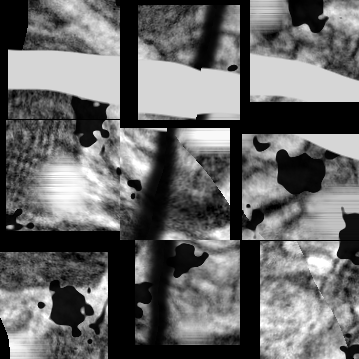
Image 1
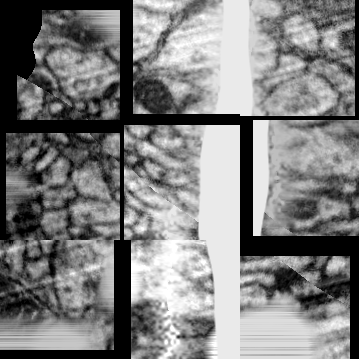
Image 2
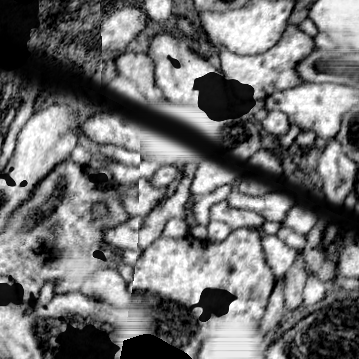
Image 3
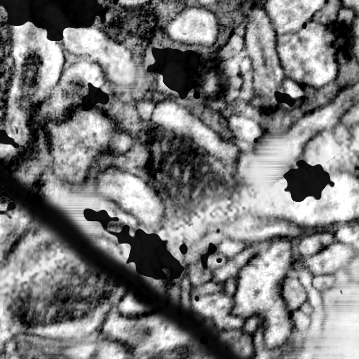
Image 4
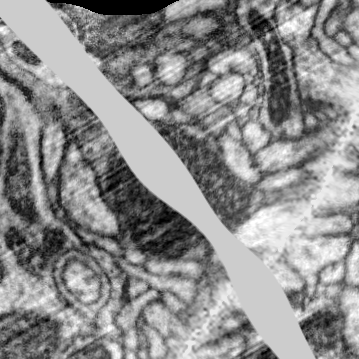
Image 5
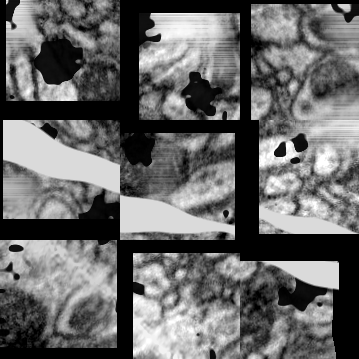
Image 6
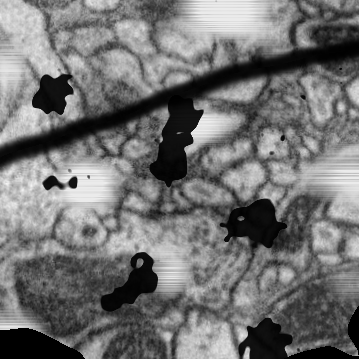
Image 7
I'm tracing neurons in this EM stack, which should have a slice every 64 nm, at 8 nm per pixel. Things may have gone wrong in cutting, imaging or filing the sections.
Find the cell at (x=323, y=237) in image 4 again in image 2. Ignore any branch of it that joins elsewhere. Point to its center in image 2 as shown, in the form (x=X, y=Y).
(x=58, y=174)

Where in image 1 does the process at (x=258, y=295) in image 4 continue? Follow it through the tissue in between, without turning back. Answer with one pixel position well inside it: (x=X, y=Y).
(x=266, y=228)

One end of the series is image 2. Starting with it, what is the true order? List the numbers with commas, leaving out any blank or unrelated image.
2, 3, 7, 1, 6, 5, 4

